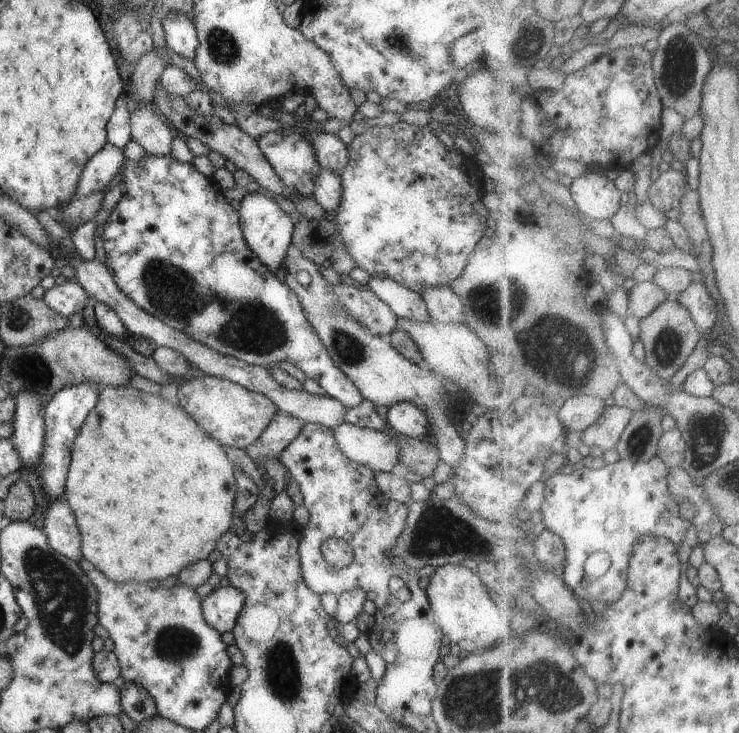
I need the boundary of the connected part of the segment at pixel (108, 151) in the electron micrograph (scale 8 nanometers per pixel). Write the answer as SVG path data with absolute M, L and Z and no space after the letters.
M107 142L85 164L73 198L82 198L97 192L106 193L118 180L125 160L123 149Z

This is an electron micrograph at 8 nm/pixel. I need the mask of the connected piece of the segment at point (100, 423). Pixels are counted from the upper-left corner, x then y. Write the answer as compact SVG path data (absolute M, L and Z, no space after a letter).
M132 386L102 387L99 390L98 402L91 408L71 452L71 463L65 482L64 498L68 501L81 532L81 553L84 559L102 571L114 582L151 583L152 580L163 580L176 576L182 569L202 559L207 559L216 548L220 537L233 526L232 518L236 513L235 496L237 493L236 468L228 459L224 447L216 442L197 422L177 403L166 399L161 394L147 393Z

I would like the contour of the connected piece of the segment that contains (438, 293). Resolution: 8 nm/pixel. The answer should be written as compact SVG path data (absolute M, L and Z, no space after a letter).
M448 285L426 287L419 292L419 295L424 299L428 314L432 319L443 323L464 323L464 304Z

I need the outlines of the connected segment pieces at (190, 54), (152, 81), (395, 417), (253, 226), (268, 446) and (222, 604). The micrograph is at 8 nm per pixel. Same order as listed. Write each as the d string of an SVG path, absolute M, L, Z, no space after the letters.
M172 11L161 20L164 38L169 48L193 60L199 40L195 24L186 13Z
M155 48L139 58L132 78L132 98L137 105L152 105L155 84L158 83L164 69L165 61Z
M410 401L389 406L386 422L399 435L430 439L431 432L426 412Z
M248 192L241 201L241 208L238 210L241 229L244 240L254 256L266 265L276 275L278 268L283 266L282 259L286 256L288 246L292 244L292 233L295 225L295 218L285 213L266 192Z
M277 411L261 436L244 450L255 464L266 457L278 457L286 445L299 435L303 426L304 423L299 418Z
M222 583L202 598L203 617L221 635L230 632L238 620L245 598L239 588Z

